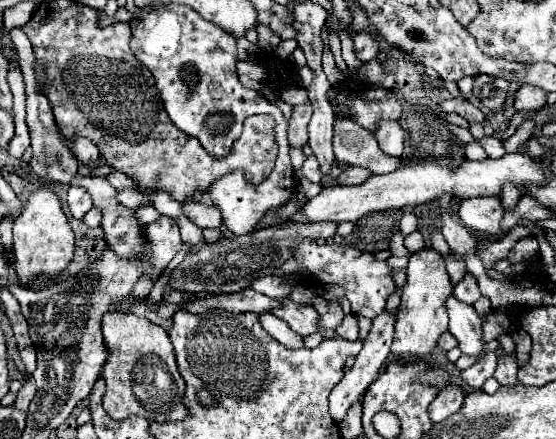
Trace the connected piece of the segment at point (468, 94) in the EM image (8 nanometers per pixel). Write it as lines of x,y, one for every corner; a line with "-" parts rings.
465,76
457,82
457,85
463,97
481,109
483,105
473,97
473,81
474,79
471,76

